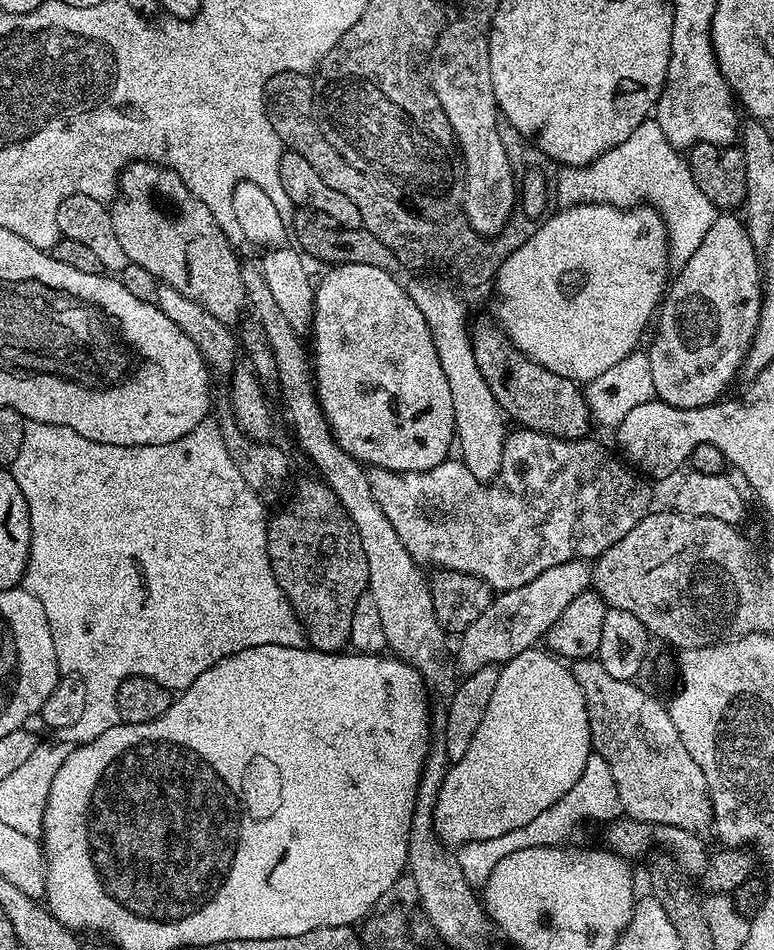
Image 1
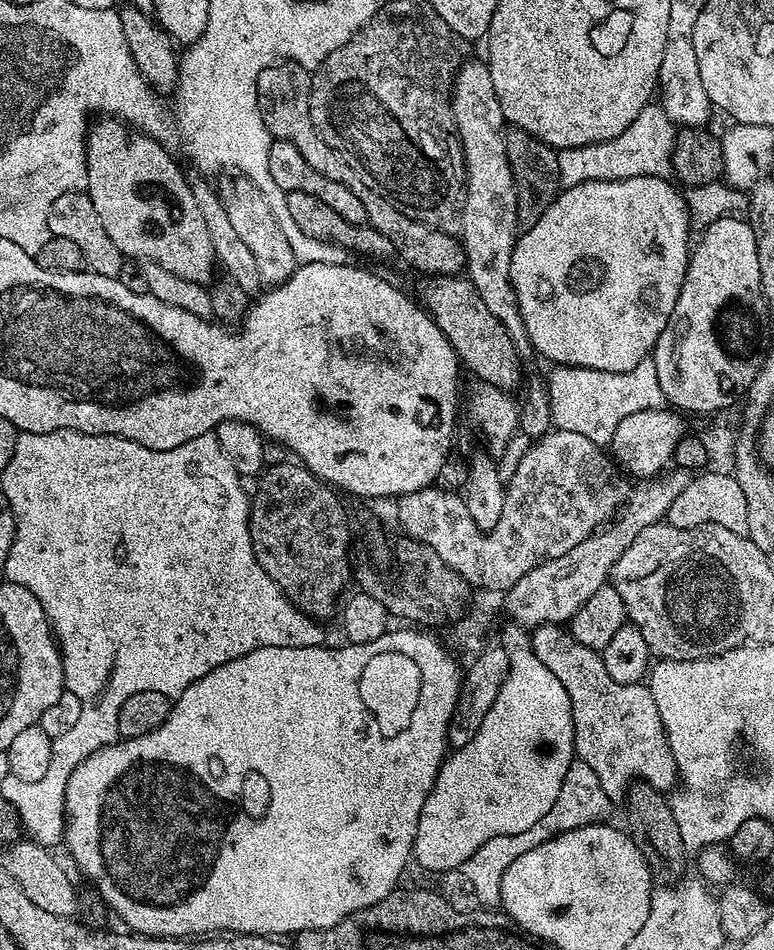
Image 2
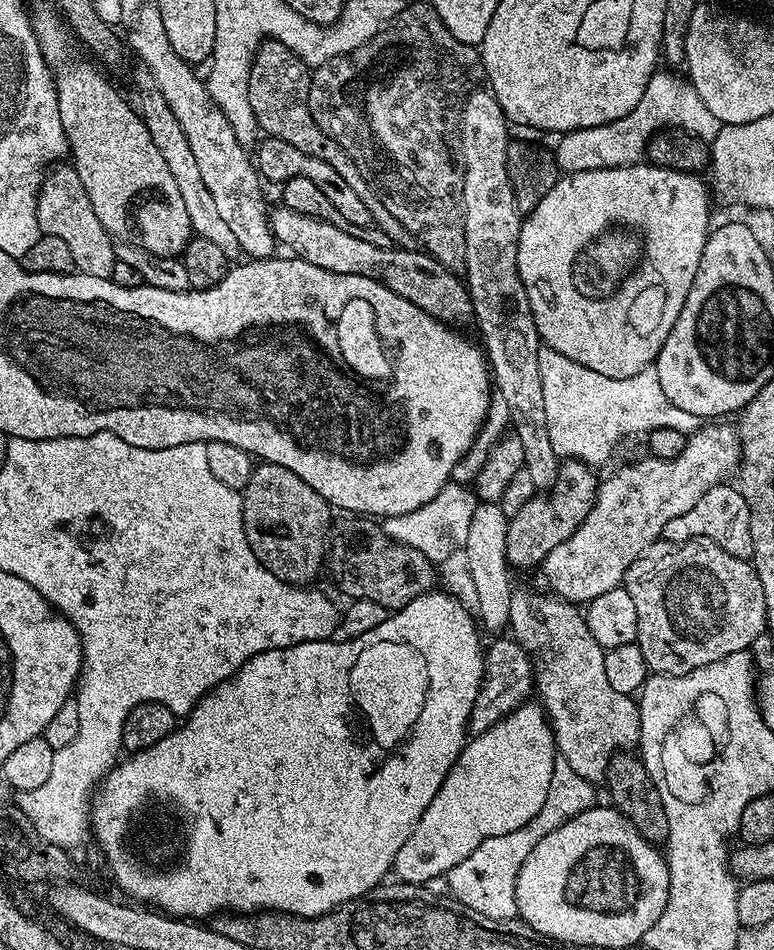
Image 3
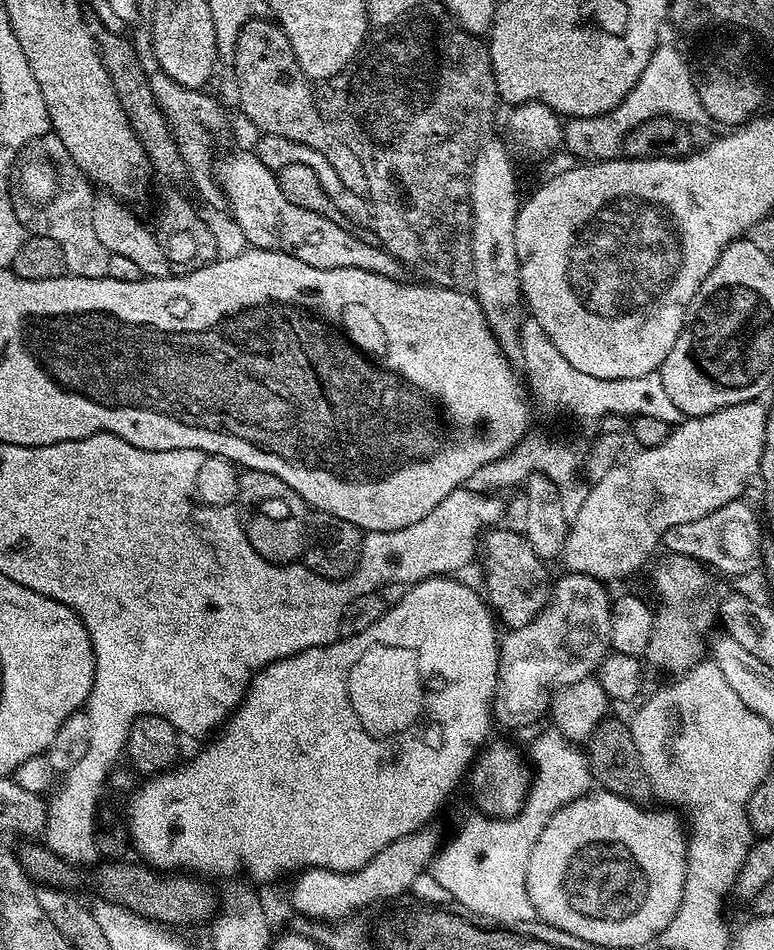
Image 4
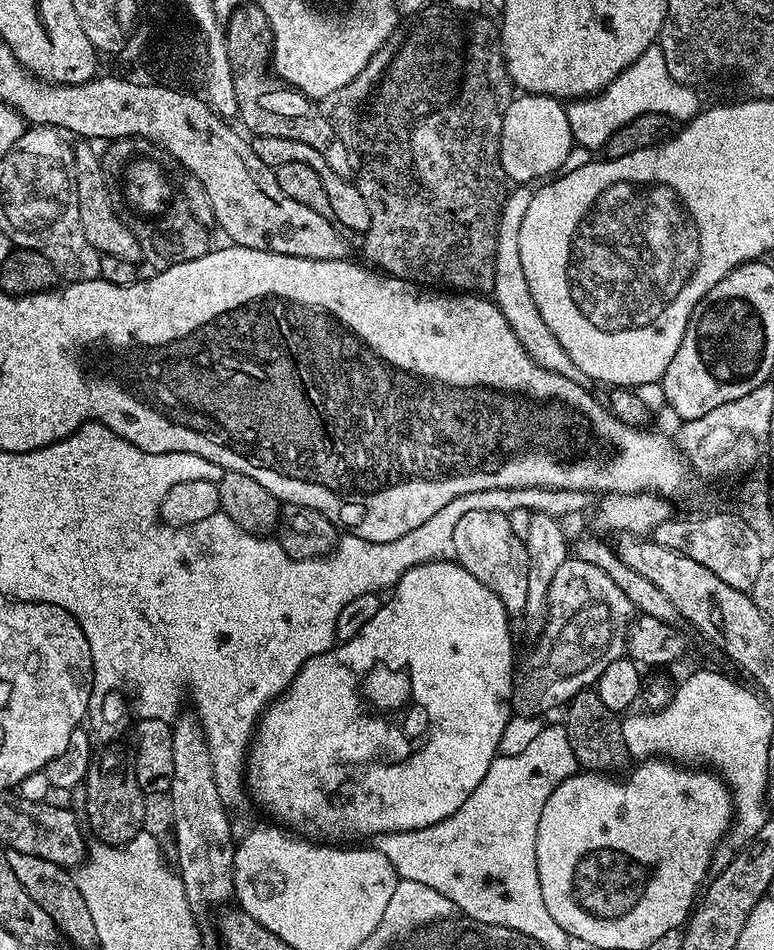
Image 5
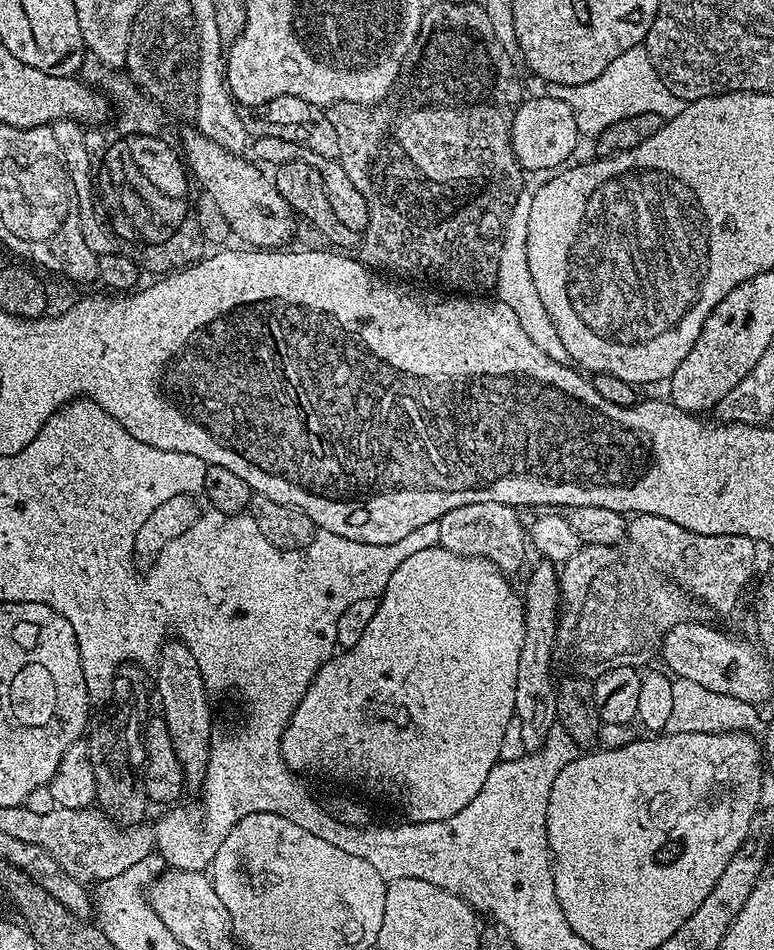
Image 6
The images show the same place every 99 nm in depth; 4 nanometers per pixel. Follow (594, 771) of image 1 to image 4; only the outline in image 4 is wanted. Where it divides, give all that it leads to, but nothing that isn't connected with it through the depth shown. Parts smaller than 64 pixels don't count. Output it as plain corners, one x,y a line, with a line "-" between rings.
555,726
545,727
544,732
531,741
530,748
532,748
530,764
534,771
530,776
528,797
524,799
524,806
520,809
520,813
507,818
497,818
487,814
466,817
461,822
456,837
449,844
447,841
441,847
430,865
430,875
438,882
438,886
446,889
449,897
459,907
468,908
481,920
497,926
511,926
537,919
534,906
530,902
530,894
526,890
526,866
530,862
530,852
534,850
534,842
538,842
542,830
546,830
546,822
554,818
558,809
587,796
594,788
592,767
588,764
587,755
581,749
579,752
576,749
579,747
573,741
567,740

